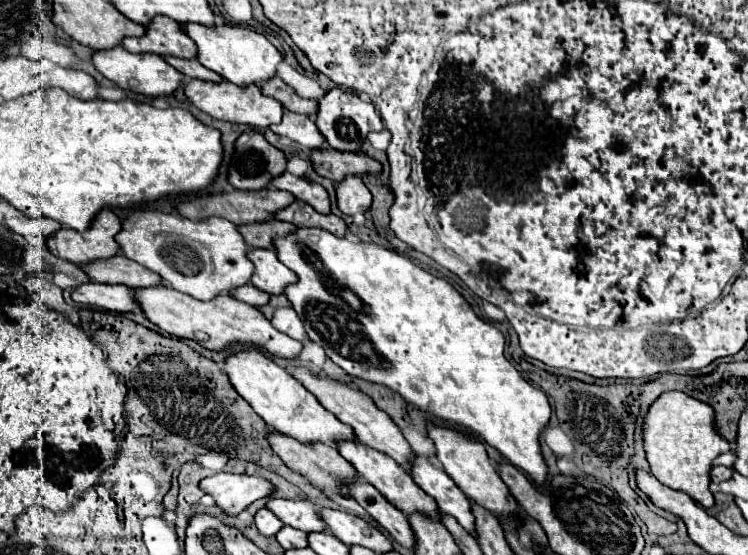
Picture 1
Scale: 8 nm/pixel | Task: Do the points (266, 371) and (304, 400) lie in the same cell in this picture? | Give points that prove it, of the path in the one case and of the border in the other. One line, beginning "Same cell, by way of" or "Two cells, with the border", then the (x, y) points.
Same cell, by way of (283, 384)

